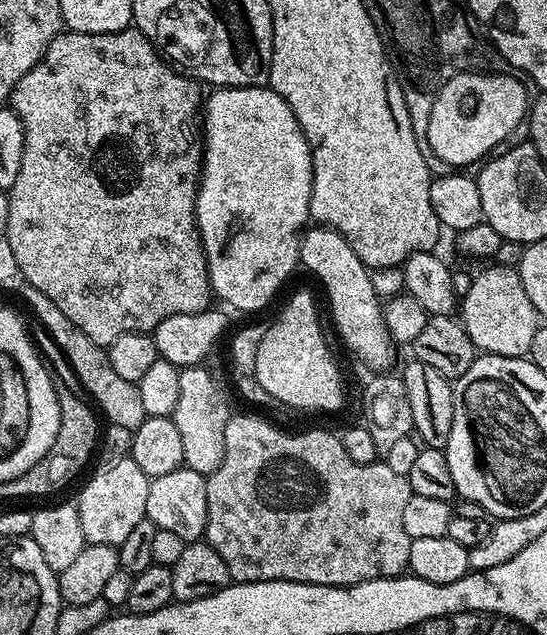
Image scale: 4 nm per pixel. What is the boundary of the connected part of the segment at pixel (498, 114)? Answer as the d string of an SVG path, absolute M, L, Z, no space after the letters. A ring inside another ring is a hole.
M455 72L453 78L445 80L440 90L431 100L428 109L428 121L426 123L425 144L429 152L444 164L452 165L454 169L464 169L472 163L479 164L492 152L495 152L520 125L525 122L528 113L530 94L528 95L522 82L512 79L513 76L489 76L479 72ZM462 95L468 95L476 99L476 110L468 113L462 111Z

